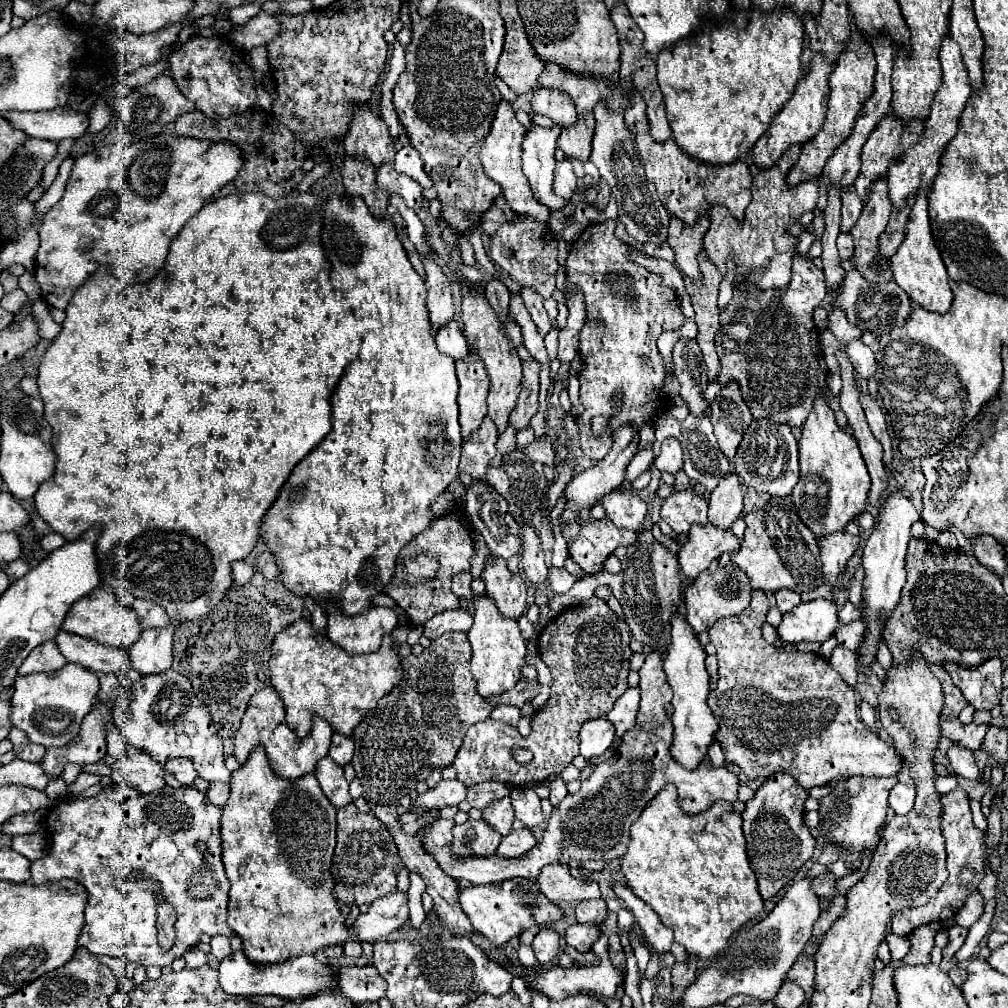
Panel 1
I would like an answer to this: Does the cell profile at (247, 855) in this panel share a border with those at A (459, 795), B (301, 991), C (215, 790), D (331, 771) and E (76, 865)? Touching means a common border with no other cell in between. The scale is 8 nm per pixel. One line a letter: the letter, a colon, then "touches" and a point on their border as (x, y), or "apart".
A: apart
B: touches (278, 960)
C: touches (228, 796)
D: touches (323, 791)
E: touches (224, 872)

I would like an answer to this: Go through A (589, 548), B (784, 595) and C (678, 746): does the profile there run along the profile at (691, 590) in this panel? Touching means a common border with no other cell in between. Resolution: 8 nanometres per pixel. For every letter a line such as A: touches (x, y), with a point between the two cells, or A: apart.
A: apart
B: apart
C: touches (690, 625)

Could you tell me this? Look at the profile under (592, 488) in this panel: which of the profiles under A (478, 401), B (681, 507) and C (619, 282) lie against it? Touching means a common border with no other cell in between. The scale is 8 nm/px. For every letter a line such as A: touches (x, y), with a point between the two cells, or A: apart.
A: apart
B: apart
C: touches (613, 433)

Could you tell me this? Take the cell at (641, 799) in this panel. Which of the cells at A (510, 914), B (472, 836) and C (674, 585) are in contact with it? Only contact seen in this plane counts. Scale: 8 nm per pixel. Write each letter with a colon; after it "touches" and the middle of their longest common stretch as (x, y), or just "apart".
A: touches (504, 880)
B: touches (465, 855)
C: touches (656, 649)

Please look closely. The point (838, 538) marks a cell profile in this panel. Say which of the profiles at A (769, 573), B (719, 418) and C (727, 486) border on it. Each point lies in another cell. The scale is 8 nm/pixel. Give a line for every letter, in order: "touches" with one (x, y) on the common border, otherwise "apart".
A: touches (820, 560)
B: apart
C: apart

